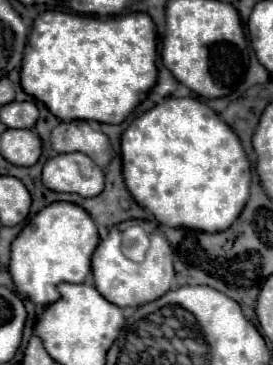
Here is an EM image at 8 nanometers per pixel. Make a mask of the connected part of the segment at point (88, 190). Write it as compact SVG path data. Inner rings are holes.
M59 154L43 166L43 184L55 192L75 192L93 198L103 190L103 170L85 154Z

